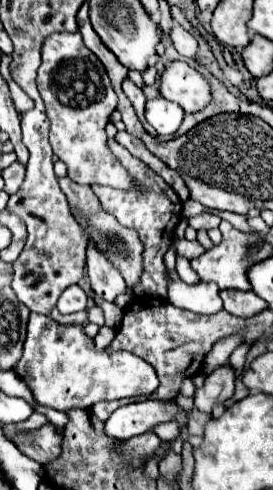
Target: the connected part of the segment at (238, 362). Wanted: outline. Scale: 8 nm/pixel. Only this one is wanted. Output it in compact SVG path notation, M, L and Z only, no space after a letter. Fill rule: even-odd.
M240 345L232 355L230 355L230 359L228 359L228 365L232 365L232 369L234 369L234 373L236 373L236 377L240 377L240 373L242 373L242 367L244 367L244 357L246 357L246 353L248 353L248 345L244 347L244 345Z

